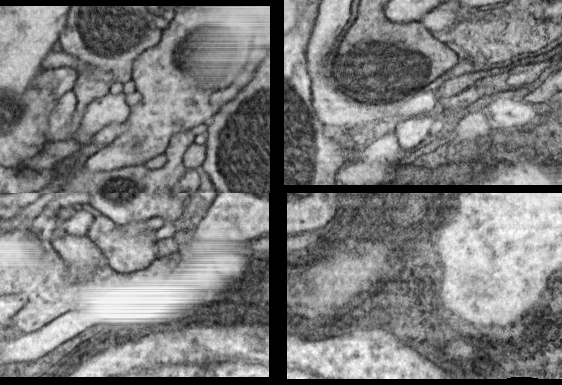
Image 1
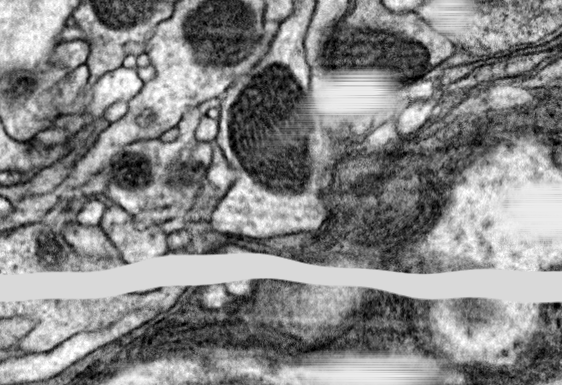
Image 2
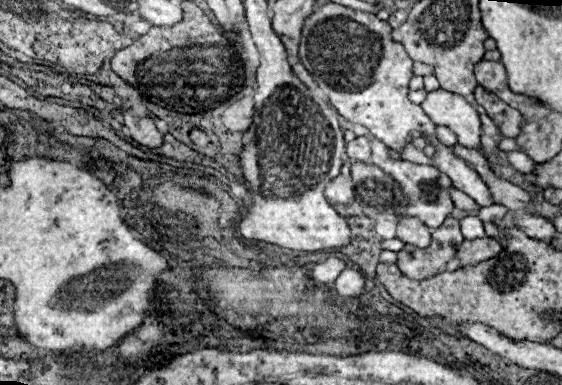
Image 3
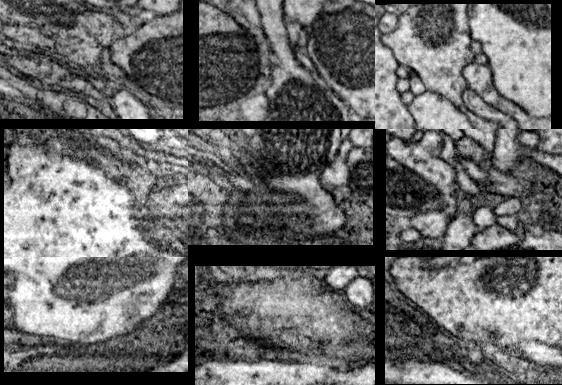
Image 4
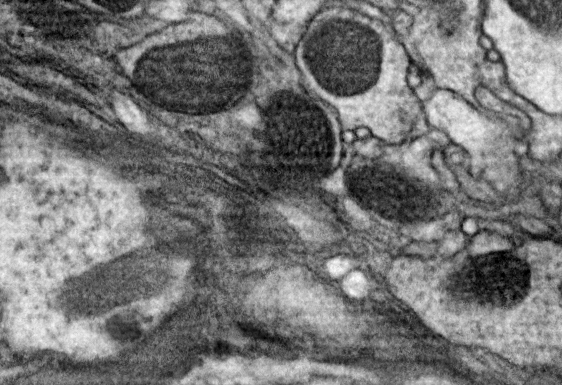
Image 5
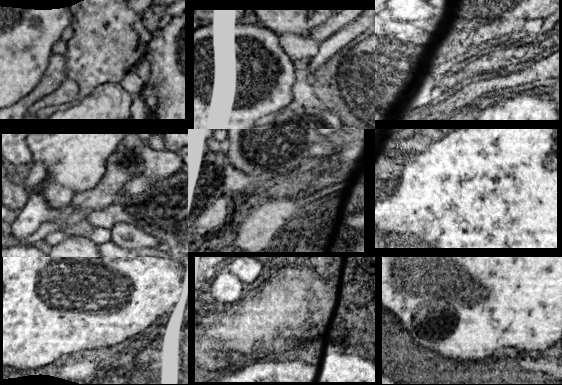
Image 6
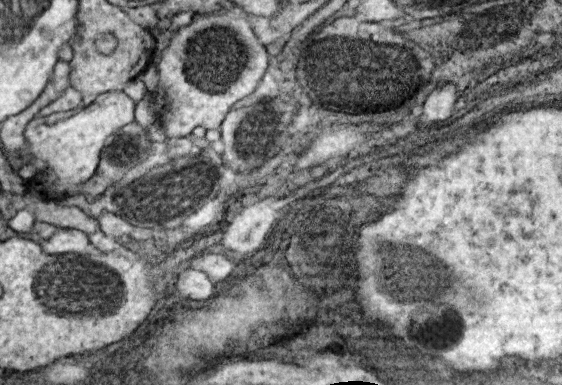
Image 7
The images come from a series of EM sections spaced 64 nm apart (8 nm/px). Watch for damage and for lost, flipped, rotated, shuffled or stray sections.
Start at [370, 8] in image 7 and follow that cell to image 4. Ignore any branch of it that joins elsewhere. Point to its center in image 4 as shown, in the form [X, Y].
[167, 1]

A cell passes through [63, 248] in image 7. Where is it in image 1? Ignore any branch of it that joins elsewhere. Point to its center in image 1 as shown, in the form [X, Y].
[81, 257]

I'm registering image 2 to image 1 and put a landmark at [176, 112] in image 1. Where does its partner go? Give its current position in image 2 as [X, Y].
[189, 85]

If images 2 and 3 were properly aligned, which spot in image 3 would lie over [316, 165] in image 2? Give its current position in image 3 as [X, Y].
[246, 178]

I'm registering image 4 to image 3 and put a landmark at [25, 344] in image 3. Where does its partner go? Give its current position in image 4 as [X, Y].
[29, 331]

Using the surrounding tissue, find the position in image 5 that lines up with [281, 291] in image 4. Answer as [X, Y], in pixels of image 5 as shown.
[274, 282]

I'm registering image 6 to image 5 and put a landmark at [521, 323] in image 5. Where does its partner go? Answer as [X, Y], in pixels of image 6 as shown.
[40, 322]

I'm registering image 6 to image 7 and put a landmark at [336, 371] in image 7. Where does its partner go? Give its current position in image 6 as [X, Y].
[338, 365]

